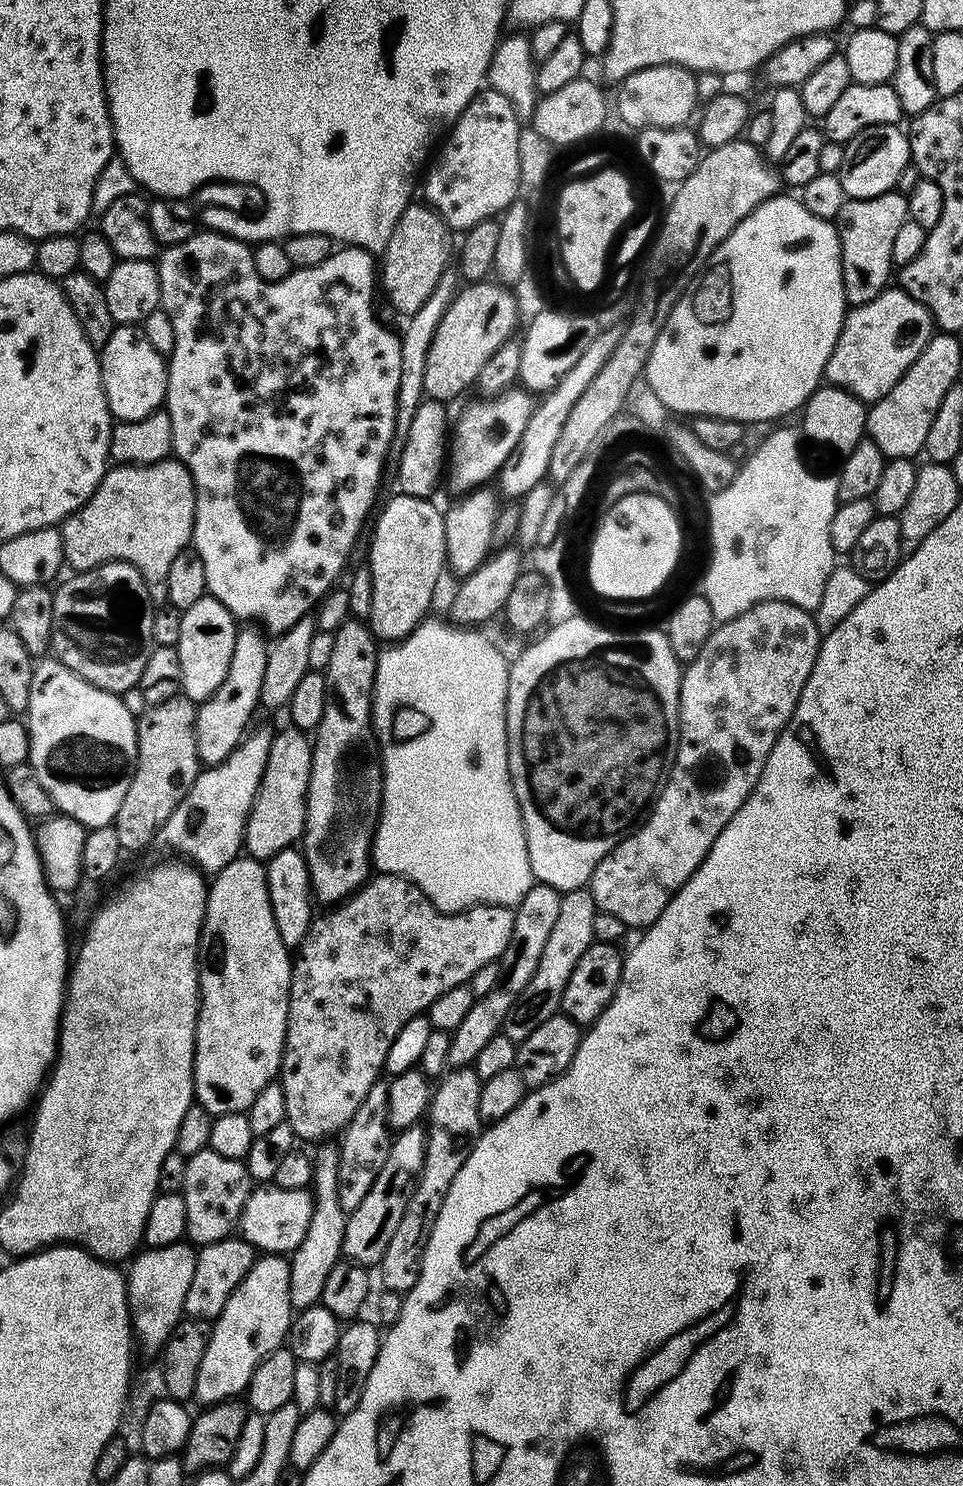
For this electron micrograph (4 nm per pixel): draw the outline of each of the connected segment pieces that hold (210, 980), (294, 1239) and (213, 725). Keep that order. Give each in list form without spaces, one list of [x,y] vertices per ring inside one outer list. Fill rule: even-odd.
[[[241,854],[211,877],[204,929],[200,932],[200,1013],[196,1015],[192,1087],[195,1103],[203,1106],[213,1118],[235,1112],[247,1113],[250,1102],[258,1098],[262,1086],[277,1079],[280,1059],[284,1057],[292,962],[290,949],[278,935],[278,926],[274,926],[267,867],[253,856]]]
[[[271,1182],[261,1183],[249,1192],[242,1206],[238,1232],[242,1239],[253,1248],[264,1254],[291,1254],[298,1246],[302,1246],[302,1238],[306,1238],[306,1230],[310,1227],[310,1218],[314,1214],[312,1193],[308,1188],[302,1190],[282,1190]]]
[[[244,626],[237,631],[233,657],[230,658],[229,670],[222,684],[197,707],[196,745],[201,765],[211,766],[223,762],[240,745],[246,729],[253,723],[252,715],[258,712],[262,694],[262,677],[266,675],[269,641],[264,640],[263,635],[265,633],[256,626]]]

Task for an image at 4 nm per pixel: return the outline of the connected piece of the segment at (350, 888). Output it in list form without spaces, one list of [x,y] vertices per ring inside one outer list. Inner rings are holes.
[[[348,618],[332,633],[333,649],[330,662],[322,671],[325,678],[325,710],[321,722],[314,729],[312,745],[312,777],[308,787],[308,809],[302,837],[304,859],[308,861],[308,873],[312,883],[312,895],[324,906],[335,906],[353,896],[370,878],[372,862],[372,838],[378,823],[380,802],[384,790],[382,765],[378,748],[374,743],[372,727],[372,691],[376,688],[376,667],[381,649],[367,623]]]

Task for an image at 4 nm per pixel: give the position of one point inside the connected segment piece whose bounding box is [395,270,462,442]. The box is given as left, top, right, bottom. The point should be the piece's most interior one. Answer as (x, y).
(415, 341)

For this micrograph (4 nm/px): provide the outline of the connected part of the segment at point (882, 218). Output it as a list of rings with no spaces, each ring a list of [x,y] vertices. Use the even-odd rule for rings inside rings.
[[[899,190],[878,194],[861,200],[845,199],[842,210],[835,218],[836,232],[840,236],[840,261],[844,298],[849,305],[865,304],[889,287],[894,276],[892,255],[894,237],[902,222],[908,218],[908,197]]]

